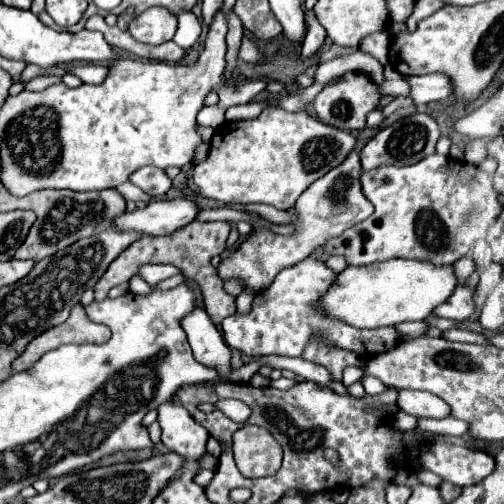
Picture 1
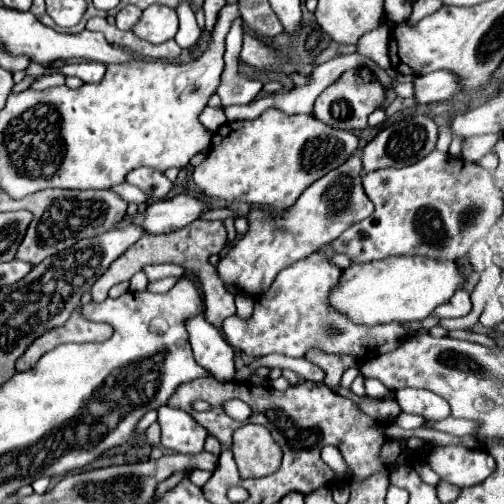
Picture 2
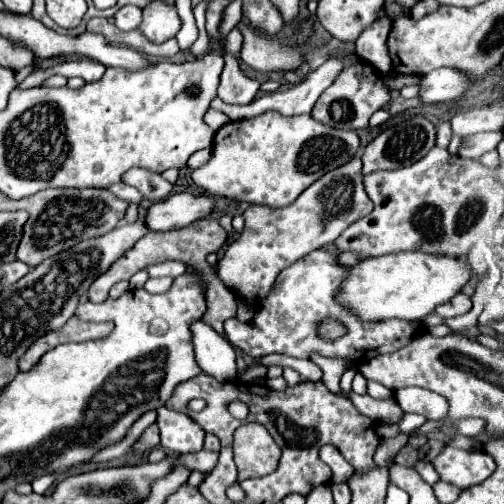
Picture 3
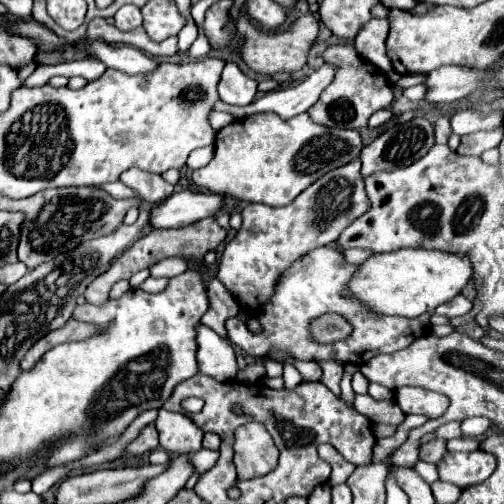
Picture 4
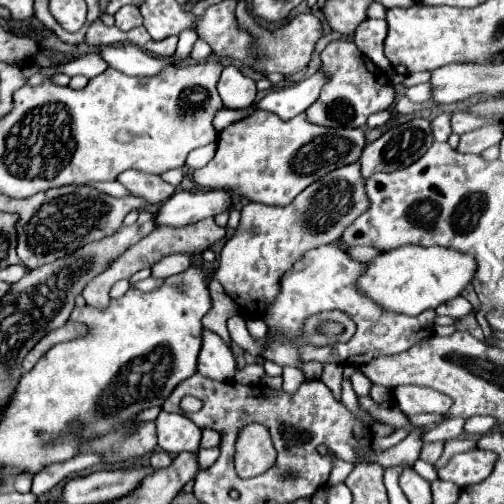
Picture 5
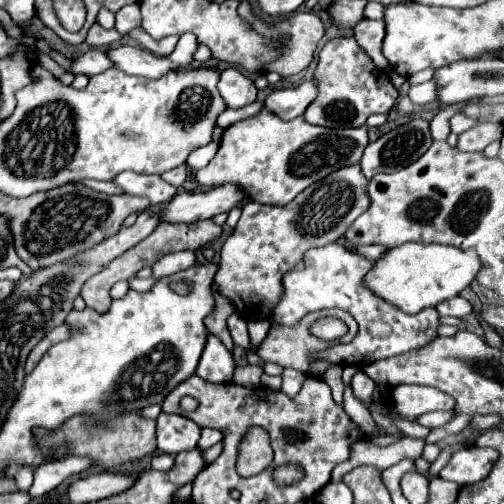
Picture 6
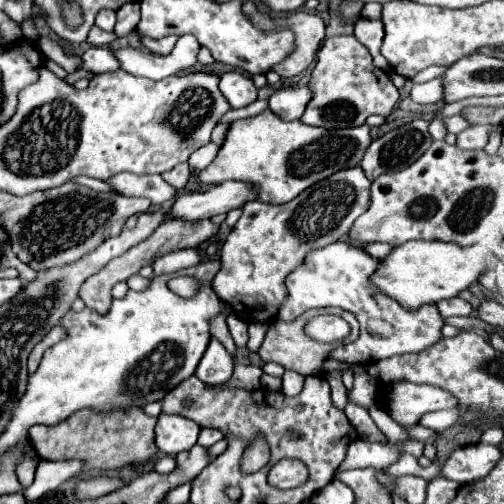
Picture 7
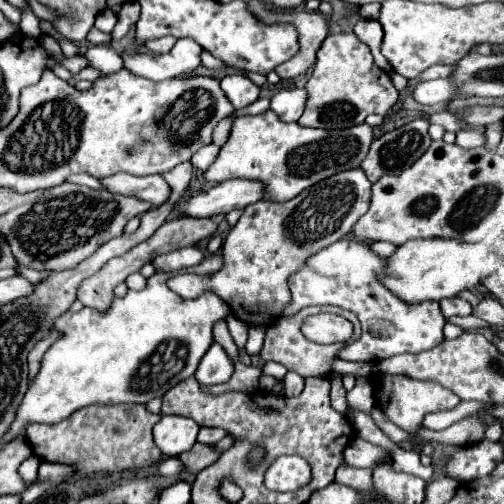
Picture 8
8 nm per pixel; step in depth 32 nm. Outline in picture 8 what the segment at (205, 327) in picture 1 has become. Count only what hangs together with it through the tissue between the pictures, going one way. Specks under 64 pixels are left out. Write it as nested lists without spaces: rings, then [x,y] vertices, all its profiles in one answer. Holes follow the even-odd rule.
[[[212,344],[208,348],[208,352],[204,354],[204,358],[200,360],[198,364],[198,370],[196,370],[196,380],[204,386],[212,386],[212,384],[222,384],[222,382],[228,382],[230,376],[234,372],[234,366],[230,362],[230,358],[226,356],[226,352],[222,350],[220,344]]]

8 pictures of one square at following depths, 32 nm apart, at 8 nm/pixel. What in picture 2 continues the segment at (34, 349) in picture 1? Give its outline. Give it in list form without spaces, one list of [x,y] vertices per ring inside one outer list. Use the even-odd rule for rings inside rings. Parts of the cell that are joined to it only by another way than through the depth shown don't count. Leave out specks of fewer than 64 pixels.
[[[74,312],[64,326],[54,328],[44,336],[40,336],[38,340],[34,340],[16,362],[16,370],[30,370],[46,352],[50,352],[60,344],[102,342],[112,334],[113,329],[109,324],[88,322],[78,312]]]

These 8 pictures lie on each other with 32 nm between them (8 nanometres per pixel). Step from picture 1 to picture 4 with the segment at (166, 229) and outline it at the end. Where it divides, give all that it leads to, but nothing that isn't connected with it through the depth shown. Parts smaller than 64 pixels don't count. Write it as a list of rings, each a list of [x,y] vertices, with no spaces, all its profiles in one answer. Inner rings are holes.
[[[174,192],[168,200],[154,206],[152,226],[154,228],[182,228],[202,218],[216,216],[224,206],[222,194],[212,192]]]

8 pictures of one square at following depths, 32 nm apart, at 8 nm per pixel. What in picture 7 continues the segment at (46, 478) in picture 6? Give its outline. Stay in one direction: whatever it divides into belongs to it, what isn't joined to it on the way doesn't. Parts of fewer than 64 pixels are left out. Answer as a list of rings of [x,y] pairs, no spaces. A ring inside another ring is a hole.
[[[40,460],[34,484],[22,492],[26,502],[32,502],[32,500],[44,496],[44,492],[50,492],[50,490],[58,488],[64,480],[78,476],[80,468],[82,468],[80,460],[66,460],[66,462]]]

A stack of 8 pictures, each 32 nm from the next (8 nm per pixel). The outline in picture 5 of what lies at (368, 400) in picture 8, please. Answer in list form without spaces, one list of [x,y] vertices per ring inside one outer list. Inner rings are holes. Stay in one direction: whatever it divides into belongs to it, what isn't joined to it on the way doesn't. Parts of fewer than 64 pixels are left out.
[[[360,370],[350,378],[350,382],[352,382],[352,388],[354,388],[356,396],[368,396],[368,394],[370,394],[372,382],[370,382],[370,380],[360,372]]]

